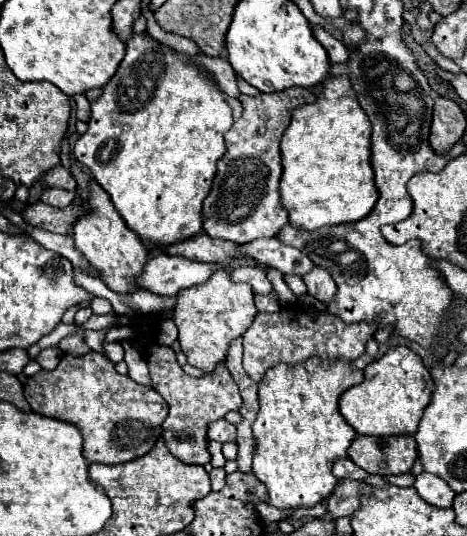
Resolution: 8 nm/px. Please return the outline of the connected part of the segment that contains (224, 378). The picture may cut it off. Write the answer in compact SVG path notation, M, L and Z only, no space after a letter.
M140 315L132 321L134 333L148 333L148 341L144 343L144 357L150 369L150 377L154 383L154 389L166 399L168 403L168 417L162 425L162 437L166 441L166 447L170 453L180 459L182 463L194 463L204 465L210 463L210 453L206 449L206 429L208 423L222 419L228 411L238 411L242 405L242 397L238 393L238 385L234 383L230 371L224 363L220 363L214 373L202 375L202 377L190 377L182 371L182 367L176 361L176 353L170 347L160 345L154 339L156 333L156 321L158 315Z

